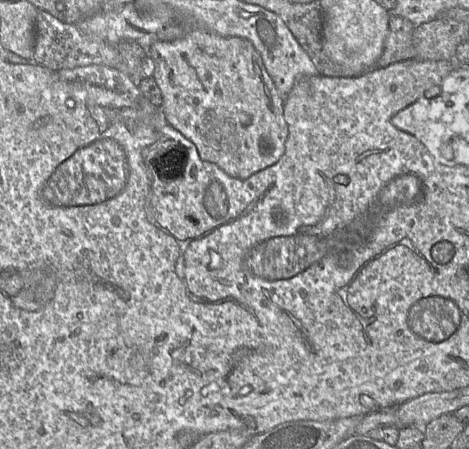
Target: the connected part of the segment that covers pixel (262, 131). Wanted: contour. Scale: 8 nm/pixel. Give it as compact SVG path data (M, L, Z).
M195 29L180 39L153 43L147 50L146 56L150 57L155 64L153 79L162 94L162 114L164 119L195 145L201 160L216 164L231 177L247 179L254 173L274 165L282 157L288 136L288 127L283 115L284 100L269 76L261 55L249 40L242 37L223 37L205 29Z

